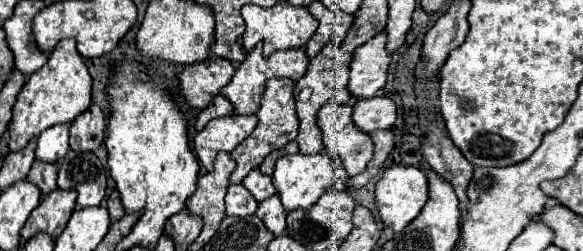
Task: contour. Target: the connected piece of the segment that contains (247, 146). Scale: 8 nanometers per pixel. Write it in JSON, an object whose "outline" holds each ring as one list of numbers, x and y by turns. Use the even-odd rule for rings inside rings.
{"outline":[[268,79,264,85,264,93,262,93,260,109,256,111,256,117,258,117,256,129,234,151,230,151,232,161,236,161,236,169,230,175,230,185,240,183,252,169,256,169,264,161,264,157,272,149,282,149,286,143,294,141,298,133,298,117,294,111,294,81,292,79]]}

